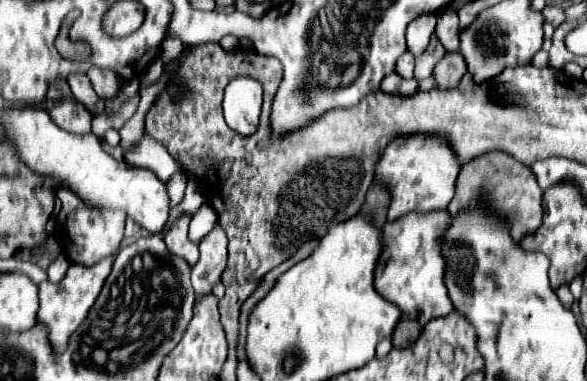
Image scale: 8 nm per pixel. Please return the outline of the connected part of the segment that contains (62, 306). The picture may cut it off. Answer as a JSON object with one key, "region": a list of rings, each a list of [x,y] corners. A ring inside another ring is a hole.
{"region":[[[111,257],[99,261],[97,265],[91,265],[91,267],[73,263],[69,267],[67,275],[63,277],[63,281],[59,281],[59,283],[43,281],[39,285],[39,301],[41,301],[41,307],[39,307],[39,313],[37,313],[37,323],[41,323],[47,329],[47,339],[51,343],[55,355],[61,355],[61,351],[65,351],[71,333],[87,317],[87,311],[95,303],[95,299],[97,299],[97,295],[99,295],[103,283],[105,283],[109,271],[111,271],[111,263],[113,263]]]}

